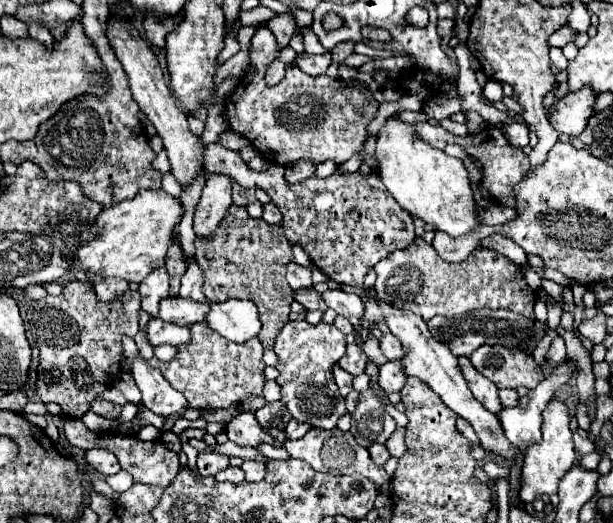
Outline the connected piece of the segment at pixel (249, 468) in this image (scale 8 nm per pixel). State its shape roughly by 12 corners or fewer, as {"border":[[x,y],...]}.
{"border":[[246,459],[242,471],[248,481],[264,477],[264,463]]}

